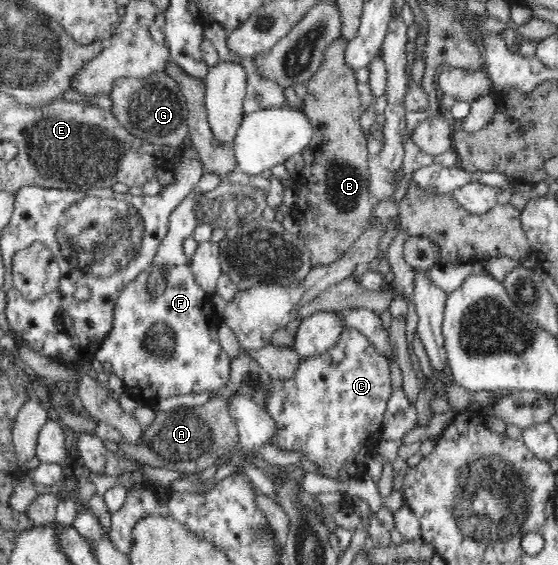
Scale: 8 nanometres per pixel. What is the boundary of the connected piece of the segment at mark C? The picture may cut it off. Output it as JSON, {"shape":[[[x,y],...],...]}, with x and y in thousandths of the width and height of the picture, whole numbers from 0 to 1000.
{"shape":[[[627,579],[608,591],[606,602],[584,623],[534,637],[536,651],[523,669],[486,673],[487,688],[471,720],[489,743],[489,758],[498,750],[498,772],[491,782],[513,796],[541,796],[548,811],[570,821],[588,846],[627,850],[642,842],[620,842],[620,835],[658,835],[652,811],[659,796],[659,775],[681,761],[692,712],[704,688],[695,642],[694,634],[676,621],[654,589]]]}

